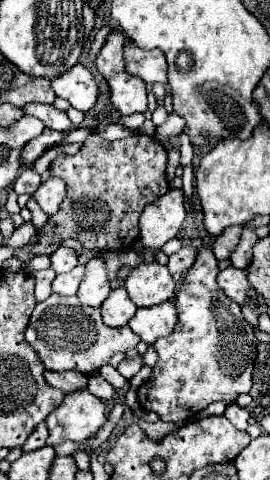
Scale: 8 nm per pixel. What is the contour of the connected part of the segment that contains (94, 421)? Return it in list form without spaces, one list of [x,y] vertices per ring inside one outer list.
[[[75,391],[65,397],[61,407],[47,417],[47,445],[61,441],[85,441],[105,423],[105,403],[89,391]]]

